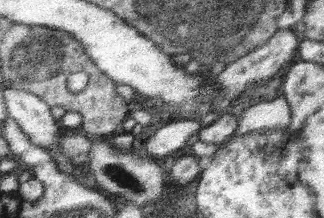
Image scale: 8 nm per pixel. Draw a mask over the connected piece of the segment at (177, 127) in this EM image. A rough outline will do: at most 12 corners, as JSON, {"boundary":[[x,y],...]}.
{"boundary":[[201,120],[167,122],[148,139],[145,157],[181,149]]}

